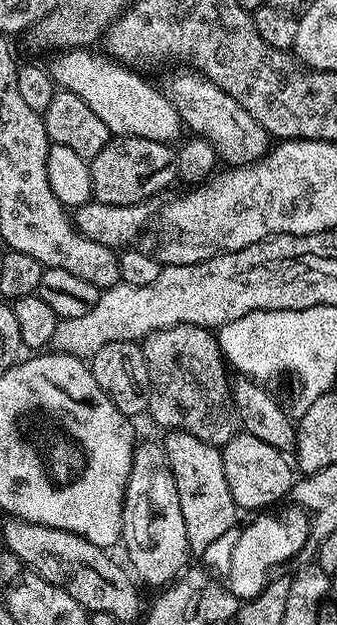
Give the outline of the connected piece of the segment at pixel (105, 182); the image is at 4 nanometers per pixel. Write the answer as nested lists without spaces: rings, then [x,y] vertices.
[[[117,136],[109,139],[96,157],[90,161],[90,182],[92,199],[110,206],[126,206],[151,201],[155,192],[168,188],[176,174],[177,149],[171,143],[150,138]]]

